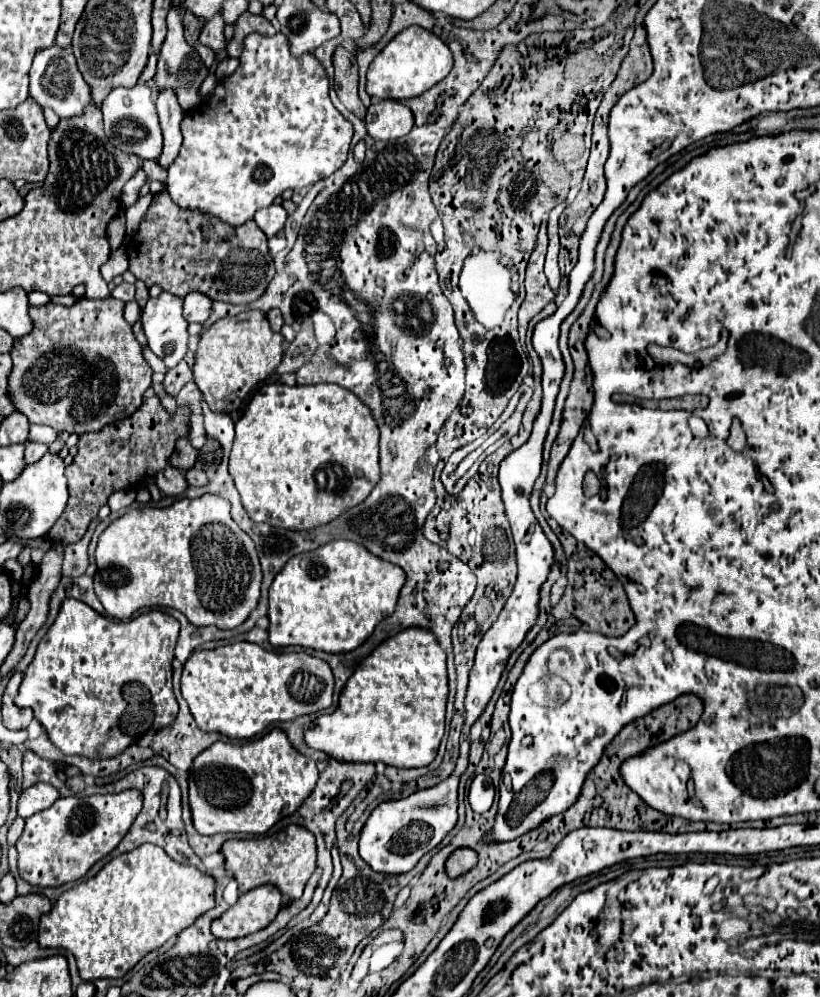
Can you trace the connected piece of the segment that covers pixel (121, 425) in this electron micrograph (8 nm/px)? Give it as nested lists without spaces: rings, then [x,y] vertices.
[[[150,395],[134,415],[116,423],[108,423],[102,427],[102,431],[82,435],[74,463],[66,467],[70,499],[64,513],[52,527],[52,539],[62,539],[62,543],[76,543],[86,533],[90,521],[98,517],[98,509],[106,505],[112,493],[130,489],[148,479],[148,475],[164,471],[174,451],[176,439],[190,435],[188,411],[190,407],[178,405],[176,413],[170,415],[162,407],[158,395]]]

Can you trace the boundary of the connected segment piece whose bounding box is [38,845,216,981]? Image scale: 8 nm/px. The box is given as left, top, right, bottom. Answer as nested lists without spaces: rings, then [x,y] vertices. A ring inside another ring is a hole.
[[[140,845],[104,865],[96,877],[78,883],[76,887],[64,891],[54,903],[52,911],[40,919],[38,943],[42,947],[62,947],[68,949],[78,963],[80,977],[84,981],[96,979],[118,979],[124,977],[144,955],[162,947],[170,937],[190,927],[200,915],[214,907],[214,887],[216,881],[208,873],[180,865],[168,857],[158,845]]]

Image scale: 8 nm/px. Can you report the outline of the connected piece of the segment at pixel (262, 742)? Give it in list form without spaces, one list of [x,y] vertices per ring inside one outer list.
[[[272,729],[264,737],[234,745],[234,743],[214,743],[212,747],[204,749],[192,765],[188,783],[190,783],[190,809],[194,827],[202,835],[216,835],[216,833],[266,833],[276,821],[286,815],[292,815],[306,797],[314,791],[318,781],[316,763],[302,753],[298,753],[284,731]]]

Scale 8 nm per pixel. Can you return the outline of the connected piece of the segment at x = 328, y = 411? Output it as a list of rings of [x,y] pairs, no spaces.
[[[278,381],[264,383],[252,393],[246,411],[236,423],[228,471],[252,521],[292,531],[310,531],[356,507],[376,487],[380,481],[378,439],[380,431],[372,411],[340,385],[288,387]]]

